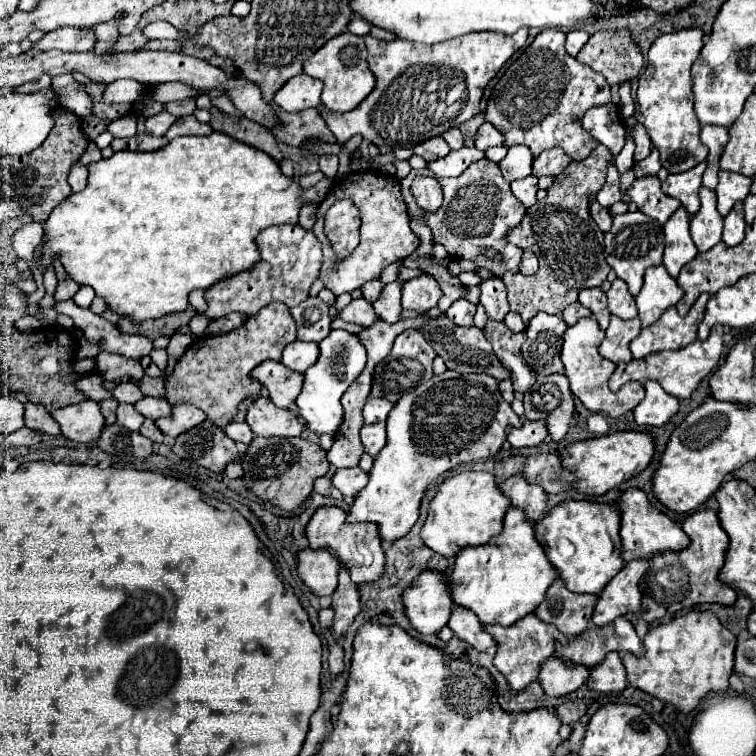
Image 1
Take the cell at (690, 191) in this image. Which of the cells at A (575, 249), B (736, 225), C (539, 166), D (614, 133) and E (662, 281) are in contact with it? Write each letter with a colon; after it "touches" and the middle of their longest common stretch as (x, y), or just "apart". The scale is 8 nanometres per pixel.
A: apart
B: apart
C: apart
D: apart
E: apart

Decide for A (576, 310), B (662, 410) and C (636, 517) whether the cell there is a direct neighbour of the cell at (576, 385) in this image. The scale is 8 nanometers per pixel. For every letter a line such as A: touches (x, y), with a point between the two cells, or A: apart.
A: touches (575, 322)
B: touches (643, 397)
C: apart

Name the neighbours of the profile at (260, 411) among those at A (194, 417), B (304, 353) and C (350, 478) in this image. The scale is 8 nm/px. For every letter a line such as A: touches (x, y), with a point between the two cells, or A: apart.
A: apart
B: apart
C: apart

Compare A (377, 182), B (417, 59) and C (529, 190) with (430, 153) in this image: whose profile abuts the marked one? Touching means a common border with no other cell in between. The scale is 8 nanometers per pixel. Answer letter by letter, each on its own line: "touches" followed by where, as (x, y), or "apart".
A: apart
B: touches (426, 139)
C: apart

